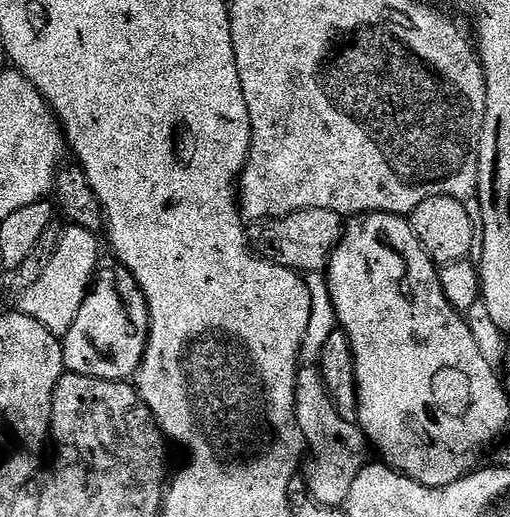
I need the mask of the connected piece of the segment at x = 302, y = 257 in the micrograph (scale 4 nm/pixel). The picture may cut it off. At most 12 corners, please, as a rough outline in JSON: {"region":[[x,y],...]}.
{"region":[[301,208],[263,220],[252,248],[299,274],[325,273],[344,218]]}

